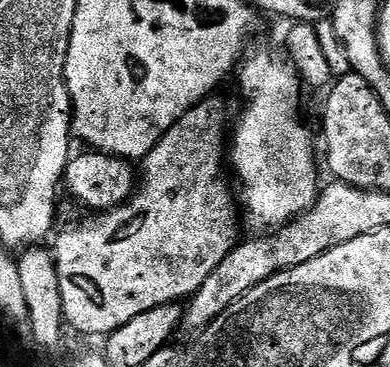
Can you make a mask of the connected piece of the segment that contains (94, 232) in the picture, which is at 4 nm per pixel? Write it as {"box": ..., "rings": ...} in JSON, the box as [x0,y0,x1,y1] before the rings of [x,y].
{"box":[50,98,242,338],"rings":[[[209,98],[203,100],[200,104],[195,104],[159,140],[154,146],[154,150],[150,150],[150,154],[145,156],[142,161],[144,173],[141,176],[139,173],[138,183],[135,185],[131,197],[125,204],[118,205],[111,212],[103,213],[99,219],[96,219],[100,221],[84,220],[81,224],[76,224],[73,228],[66,229],[60,237],[58,237],[59,235],[55,237],[55,240],[57,239],[56,245],[51,245],[50,251],[52,259],[56,261],[58,290],[62,294],[62,310],[64,311],[64,318],[69,329],[77,328],[78,331],[85,332],[88,336],[107,338],[112,332],[118,331],[120,327],[130,322],[132,318],[137,318],[138,314],[143,314],[148,310],[154,310],[155,307],[187,301],[199,290],[202,282],[206,282],[206,278],[210,278],[210,274],[214,274],[214,270],[218,270],[222,258],[226,258],[226,254],[230,254],[232,249],[236,247],[238,241],[241,239],[240,220],[242,224],[242,216],[238,211],[238,204],[234,199],[233,189],[231,192],[228,189],[227,182],[224,181],[224,168],[226,172],[226,133],[230,128],[230,116],[228,120],[227,114],[224,113],[223,102],[216,99]]]}

